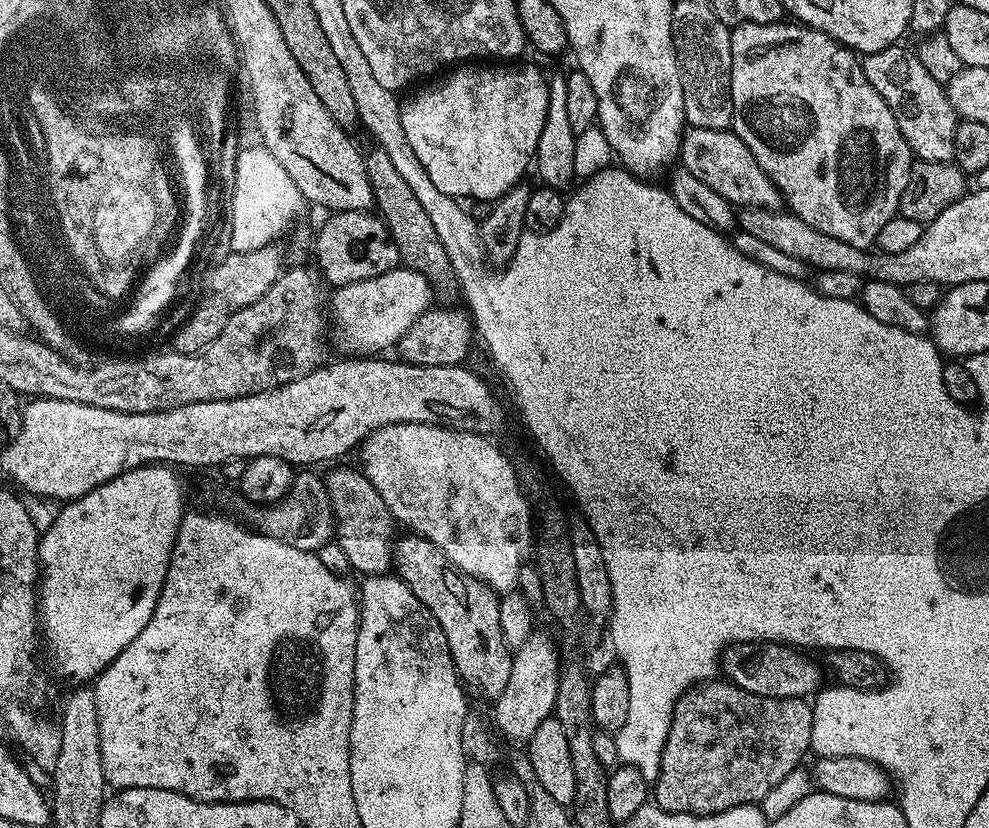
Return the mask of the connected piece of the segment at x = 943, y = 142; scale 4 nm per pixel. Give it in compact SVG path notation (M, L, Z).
M894 43L888 48L867 53L862 60L866 78L870 86L874 86L874 90L887 100L916 160L951 161L956 155L958 117L948 100L945 85L930 78L926 66L922 66L919 55L913 49L911 52L900 47L899 43Z

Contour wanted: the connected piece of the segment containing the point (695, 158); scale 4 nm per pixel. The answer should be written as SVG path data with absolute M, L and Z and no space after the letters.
M692 126L683 133L678 157L683 171L694 174L734 206L744 208L776 208L782 192L775 179L764 169L763 163L735 136L735 131L722 128Z

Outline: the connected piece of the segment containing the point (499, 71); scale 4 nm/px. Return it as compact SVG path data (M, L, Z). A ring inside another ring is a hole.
M484 62L481 68L468 68L472 66L456 66L451 70L445 71L443 75L444 77L441 80L433 79L431 82L433 84L428 84L425 86L421 92L416 92L412 97L407 101L406 99L401 103L400 106L400 121L402 122L402 130L406 134L406 142L410 142L410 150L414 150L414 154L418 158L418 162L422 162L422 166L426 170L426 174L430 174L430 180L434 182L434 186L438 186L438 190L442 190L443 193L446 193L448 196L455 196L457 198L465 198L464 196L473 196L476 200L490 200L490 202L496 202L500 197L504 195L504 193L511 191L513 187L519 185L521 183L522 178L524 176L524 171L527 168L530 168L530 165L533 163L534 157L536 155L536 147L538 146L538 138L542 134L542 126L546 122L546 114L548 113L548 89L550 87L549 81L544 80L544 76L539 72L538 69L535 68L532 64L516 64L520 62Z

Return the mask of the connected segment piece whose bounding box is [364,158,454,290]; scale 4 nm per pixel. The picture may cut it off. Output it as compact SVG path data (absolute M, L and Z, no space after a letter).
M387 158L379 159L365 159L364 165L372 183L375 207L380 207L379 215L388 225L392 241L400 251L401 261L422 272L433 289L440 290L453 286L452 263L446 252L446 246L442 246L442 238L438 238L438 230L434 230L434 222L430 222L430 214L426 214L414 190L410 190L410 186L402 179L402 174L398 174L394 162L390 162Z

